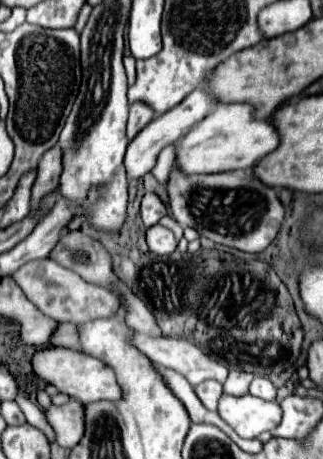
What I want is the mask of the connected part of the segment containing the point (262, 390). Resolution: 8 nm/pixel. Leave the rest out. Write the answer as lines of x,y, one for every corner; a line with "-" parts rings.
255,377
251,387
249,387
249,393
255,395
255,397
261,397
265,401
271,401
277,397
277,387
267,379
267,377

